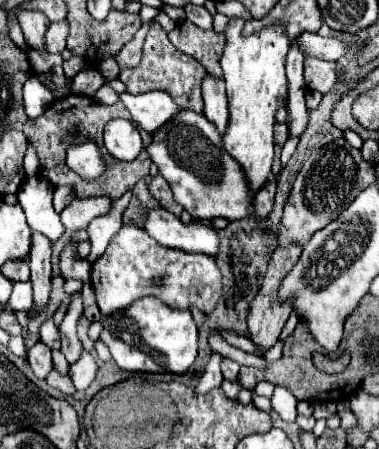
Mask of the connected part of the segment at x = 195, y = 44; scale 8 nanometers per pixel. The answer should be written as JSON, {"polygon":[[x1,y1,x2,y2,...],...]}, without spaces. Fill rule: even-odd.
{"polygon":[[184,20,176,24,176,28,168,36,170,42,180,52,194,56,206,68,206,72,214,76,222,76,220,58,224,54,224,44,226,44,224,34,218,34,214,30,202,30,190,20]]}

